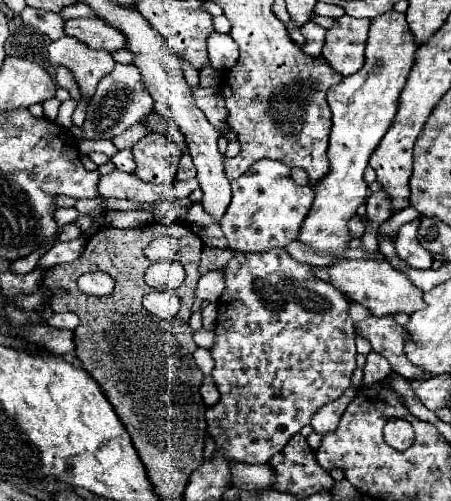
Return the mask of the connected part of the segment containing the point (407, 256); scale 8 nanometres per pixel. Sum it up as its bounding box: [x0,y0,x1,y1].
[394,220,432,270]

